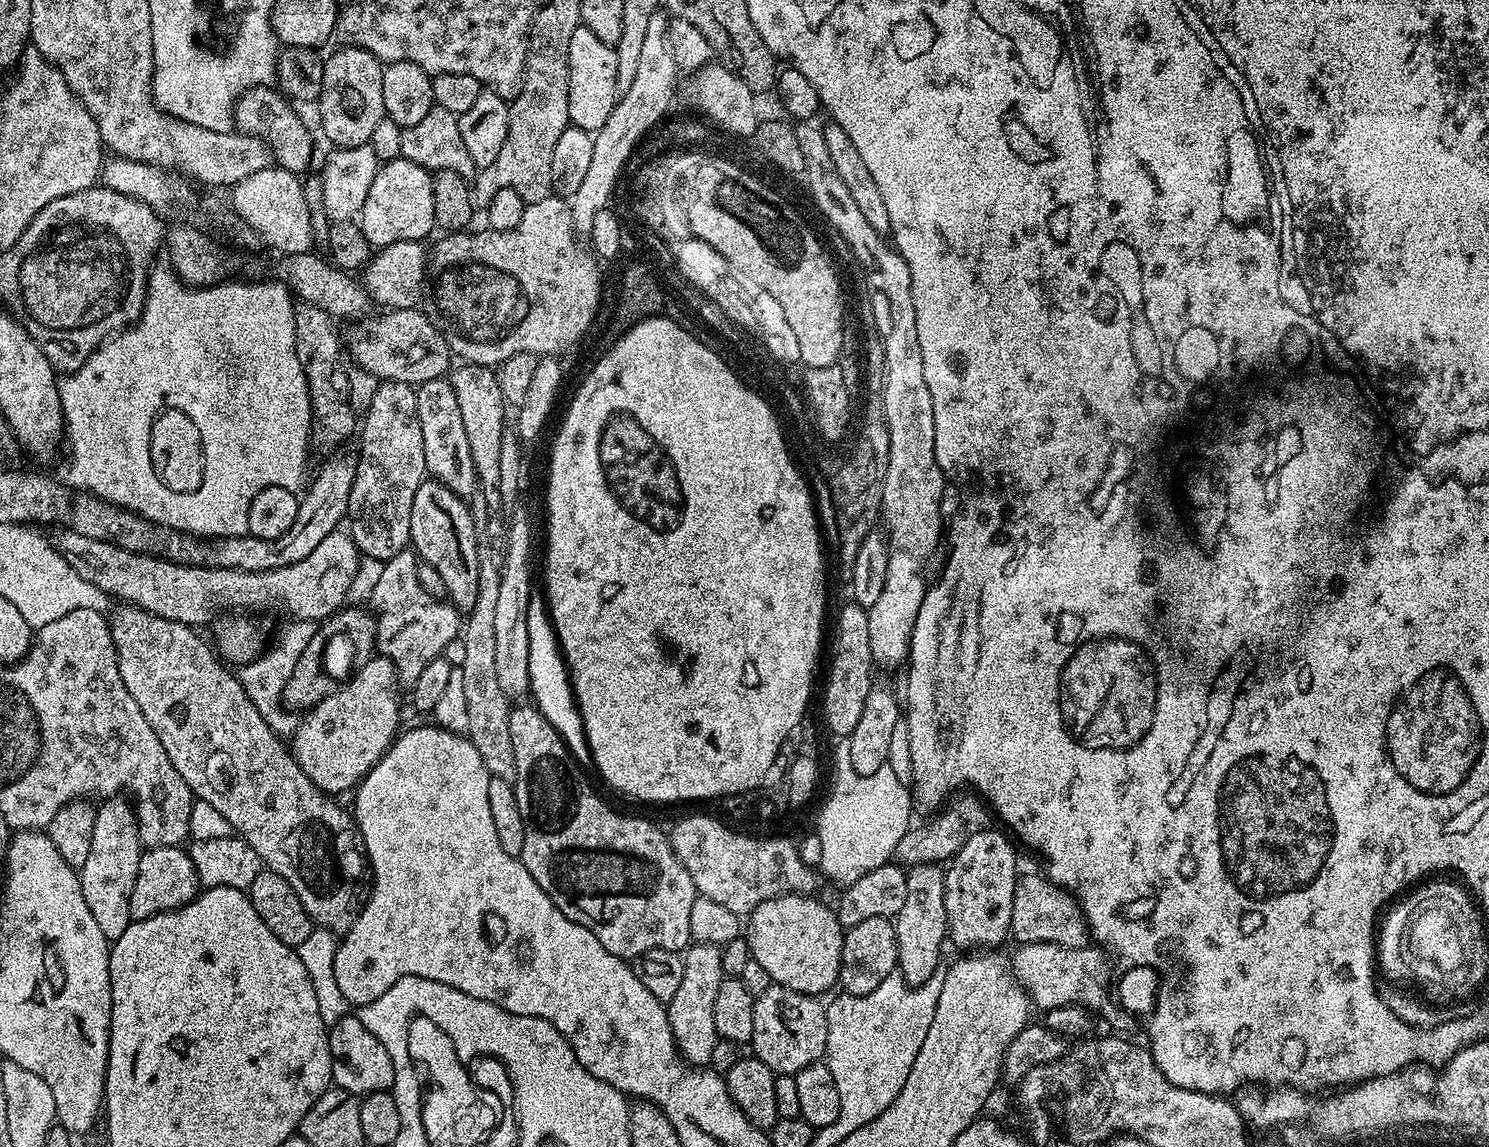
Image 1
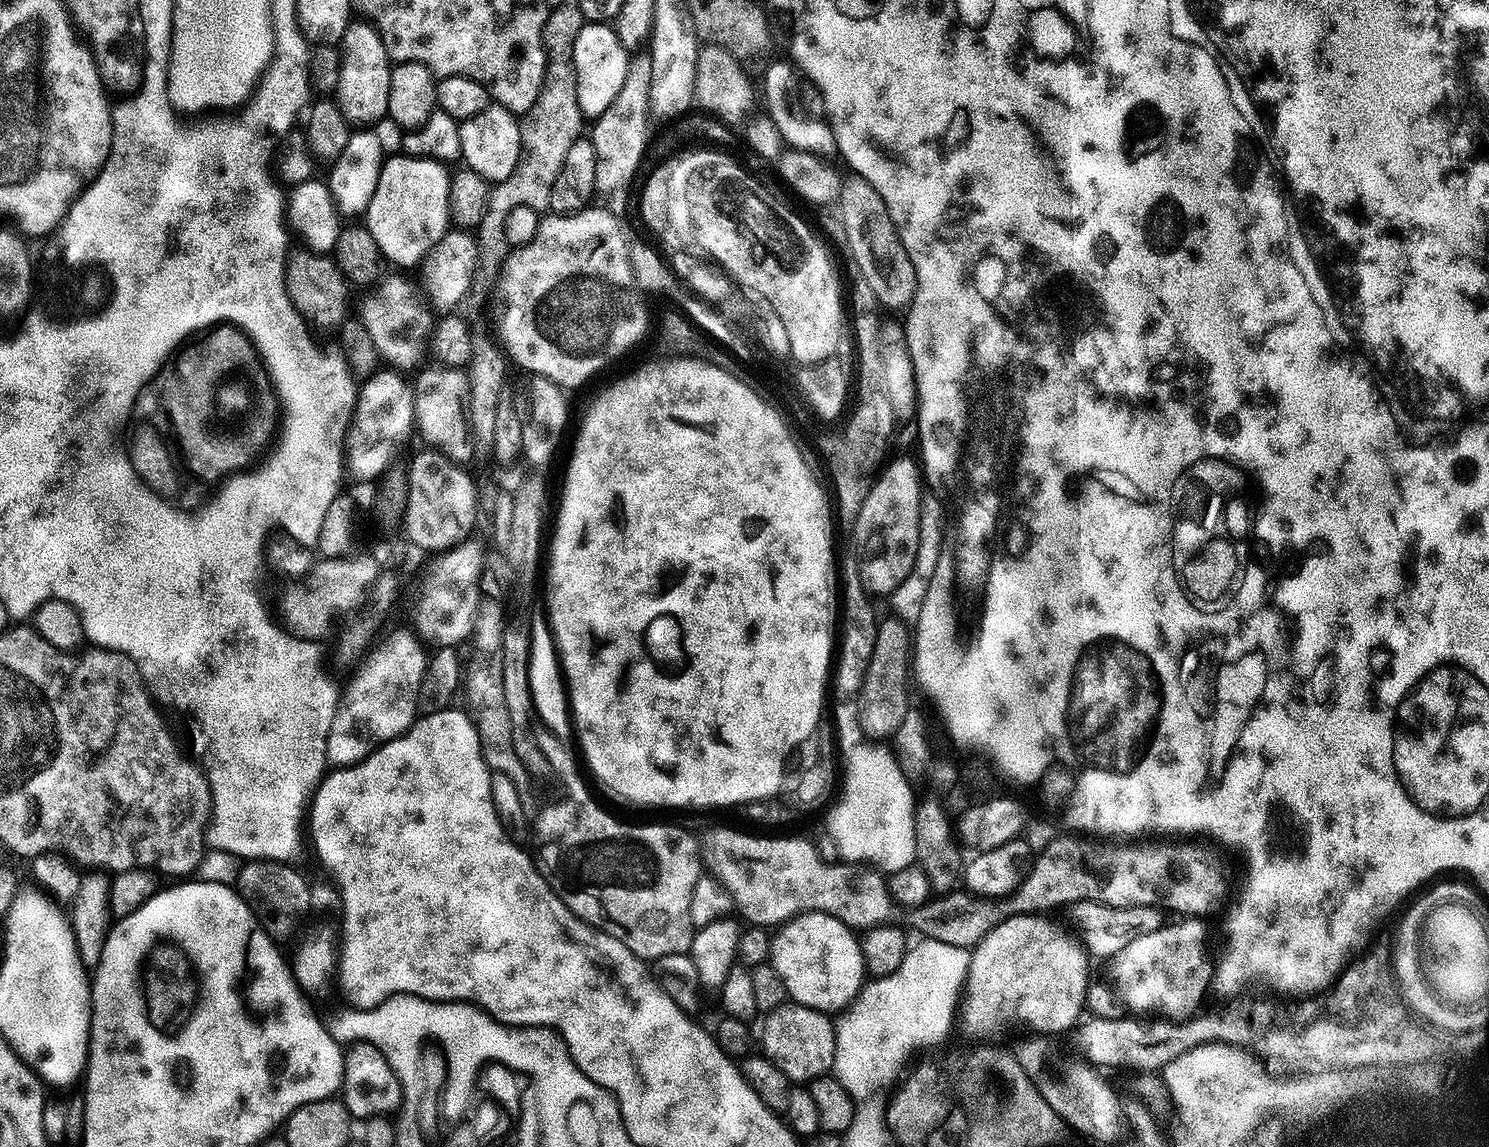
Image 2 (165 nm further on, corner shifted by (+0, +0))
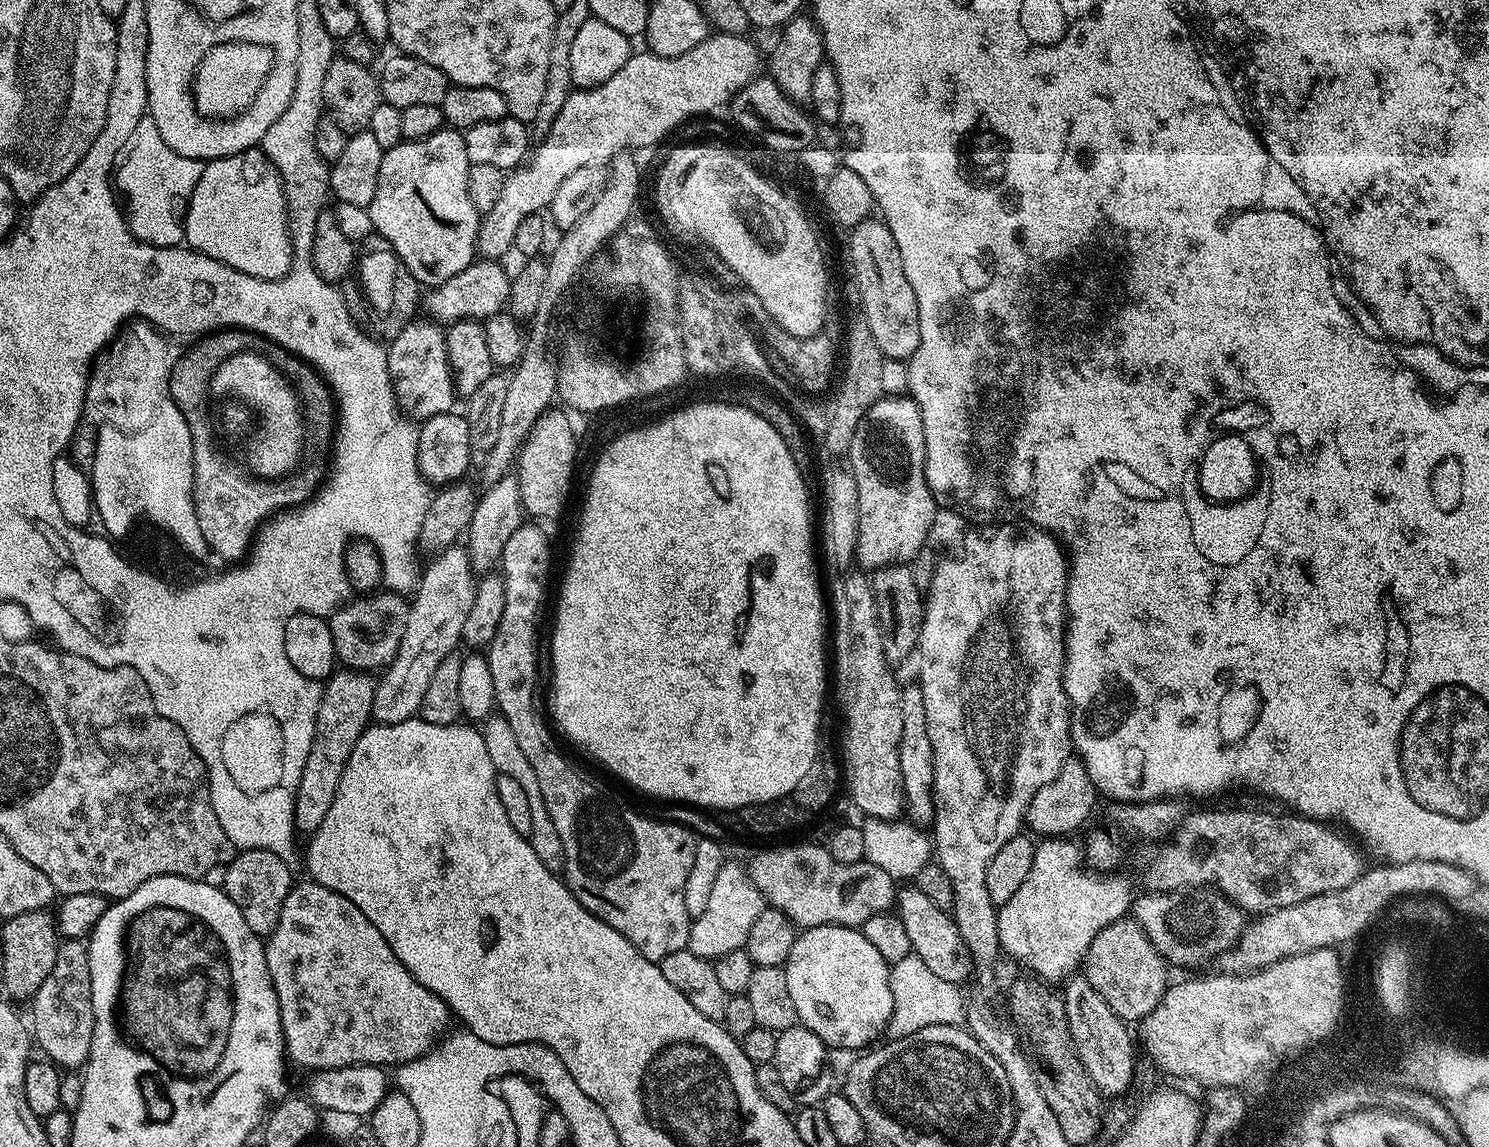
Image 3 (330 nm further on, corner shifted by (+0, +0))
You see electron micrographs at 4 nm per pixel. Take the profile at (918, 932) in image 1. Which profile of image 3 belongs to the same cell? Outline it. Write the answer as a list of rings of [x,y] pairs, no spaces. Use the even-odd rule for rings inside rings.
[[[912,682],[908,685],[905,683],[901,687],[900,705],[902,706],[902,742],[898,742],[898,766],[902,770],[904,812],[911,823],[928,826],[936,818],[934,754],[930,746],[930,734],[926,730],[926,702],[922,702],[919,683]]]

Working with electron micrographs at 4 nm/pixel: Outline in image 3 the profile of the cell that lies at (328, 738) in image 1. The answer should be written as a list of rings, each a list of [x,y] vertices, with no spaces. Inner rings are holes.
[[[460,546],[445,548],[428,569],[418,576],[418,587],[408,609],[408,621],[398,646],[398,654],[383,669],[372,699],[372,716],[381,724],[397,724],[413,719],[426,698],[426,686],[438,670],[438,662],[453,655],[455,644],[461,643],[466,616],[474,603],[477,577],[467,551]],[[473,576],[473,577],[472,577]]]

